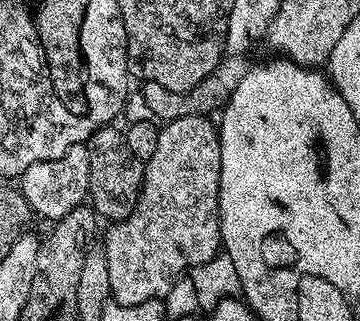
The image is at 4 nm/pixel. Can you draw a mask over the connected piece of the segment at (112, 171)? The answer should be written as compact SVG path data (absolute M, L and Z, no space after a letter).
M114 124L100 127L84 144L88 152L89 201L93 209L103 219L110 218L111 223L121 222L134 211L138 194L142 191L144 169L142 161L132 156L132 148L128 148L125 133L121 129L117 130L116 127L117 125Z

